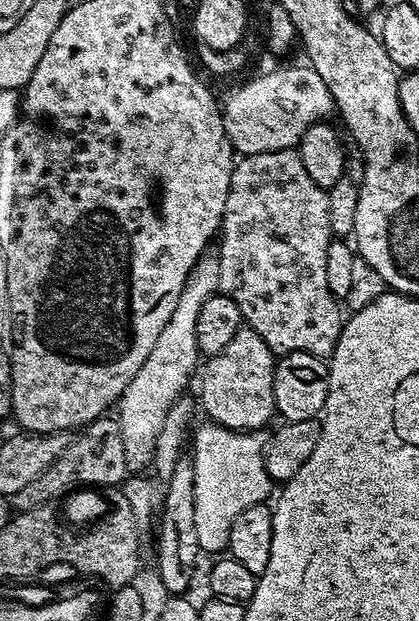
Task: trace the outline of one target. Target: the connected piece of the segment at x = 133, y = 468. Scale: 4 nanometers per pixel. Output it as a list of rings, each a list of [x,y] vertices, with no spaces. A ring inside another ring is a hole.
[[[187,280],[189,284],[196,284],[196,292],[188,292],[184,287],[179,295],[177,306],[171,320],[166,322],[162,333],[154,342],[154,349],[150,350],[149,357],[142,364],[134,378],[127,384],[116,403],[116,419],[122,430],[123,446],[125,447],[126,468],[129,475],[141,475],[148,470],[156,456],[158,434],[161,433],[162,423],[170,406],[177,398],[185,393],[184,386],[193,372],[196,362],[200,360],[197,350],[195,327],[198,320],[198,311],[206,298],[219,291],[218,280]]]

